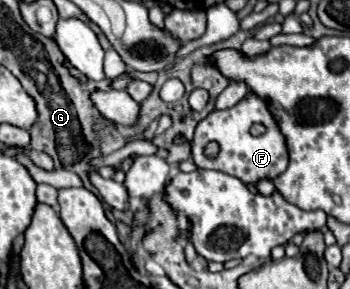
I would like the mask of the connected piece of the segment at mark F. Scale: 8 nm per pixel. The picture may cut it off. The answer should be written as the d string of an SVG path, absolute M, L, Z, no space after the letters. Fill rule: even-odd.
M248 91L248 95L238 101L234 107L224 111L212 111L204 121L198 123L192 157L200 169L216 169L228 175L234 175L246 183L256 183L258 179L276 179L288 167L288 145L284 143L284 135L280 135L280 127L276 127L276 119L268 111L268 103L260 99L260 95ZM252 123L266 125L266 133L262 137L252 137ZM208 143L218 143L218 155L206 157L204 149Z

